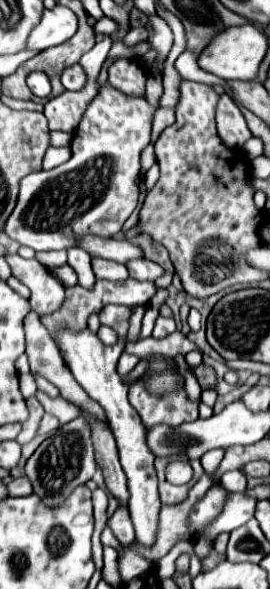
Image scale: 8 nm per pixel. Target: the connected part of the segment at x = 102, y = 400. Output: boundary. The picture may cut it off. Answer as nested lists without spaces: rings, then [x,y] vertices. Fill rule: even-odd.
[[[62,325],[56,329],[54,341],[64,357],[66,367],[72,371],[74,379],[82,385],[82,389],[96,403],[102,405],[102,409],[106,413],[106,419],[108,419],[112,433],[116,437],[116,443],[118,443],[122,469],[128,477],[128,491],[130,491],[128,511],[130,511],[130,517],[132,517],[132,523],[136,529],[136,539],[144,545],[152,545],[156,525],[158,525],[158,511],[160,511],[162,503],[158,499],[158,489],[156,489],[156,469],[154,469],[156,457],[148,451],[148,447],[144,443],[144,425],[140,421],[140,415],[128,403],[128,383],[116,371],[118,357],[122,355],[124,345],[126,345],[126,337],[118,337],[116,345],[108,347],[108,345],[102,345],[98,335],[92,333],[88,327],[74,331],[68,325]]]

